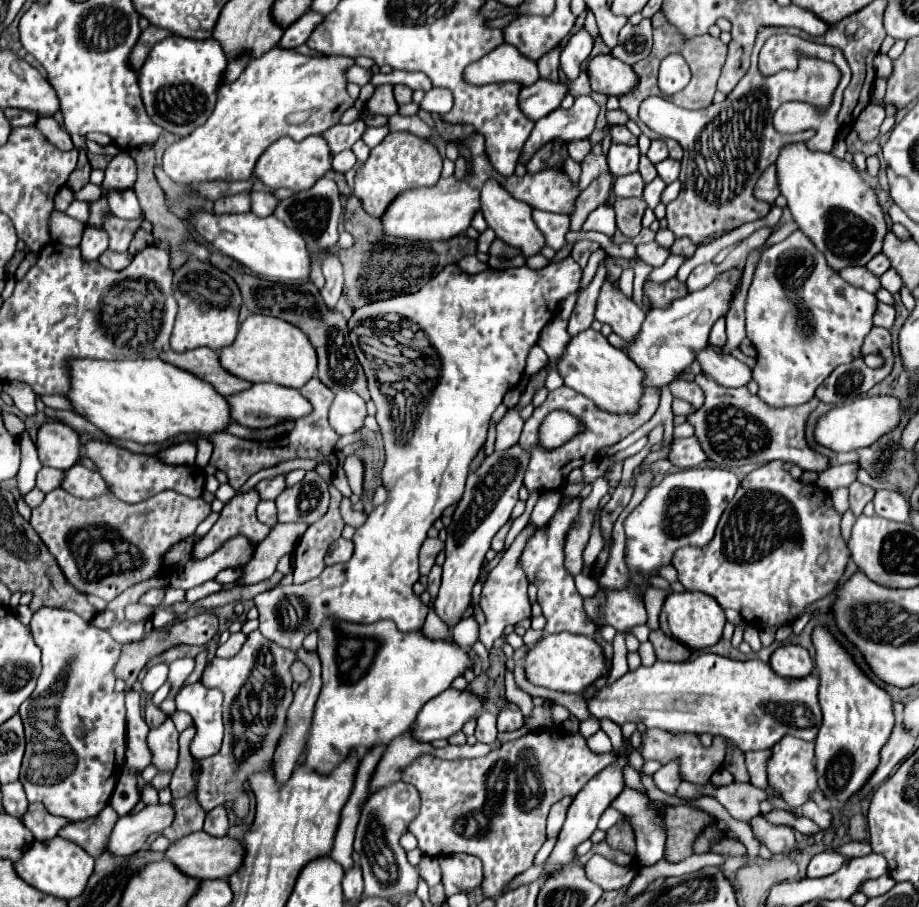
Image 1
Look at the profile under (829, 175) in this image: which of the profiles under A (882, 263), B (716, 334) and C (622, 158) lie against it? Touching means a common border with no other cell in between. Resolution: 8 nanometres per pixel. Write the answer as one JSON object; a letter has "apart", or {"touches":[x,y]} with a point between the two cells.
{"A":{"touches":[871,257]},"B":"apart","C":"apart"}

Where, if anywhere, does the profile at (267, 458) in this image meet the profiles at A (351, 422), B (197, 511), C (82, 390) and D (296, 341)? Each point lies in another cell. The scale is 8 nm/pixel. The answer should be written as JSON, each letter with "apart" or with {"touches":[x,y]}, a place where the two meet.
{"A":{"touches":[328,418]},"B":"apart","C":{"touches":[213,444]},"D":{"touches":[307,383]}}

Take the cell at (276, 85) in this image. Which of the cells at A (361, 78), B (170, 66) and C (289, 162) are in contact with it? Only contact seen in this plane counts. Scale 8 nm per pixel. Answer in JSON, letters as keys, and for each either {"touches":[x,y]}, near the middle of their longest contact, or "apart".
{"A":{"touches":[344,72]},"B":{"touches":[208,116]},"C":{"touches":[275,141]}}

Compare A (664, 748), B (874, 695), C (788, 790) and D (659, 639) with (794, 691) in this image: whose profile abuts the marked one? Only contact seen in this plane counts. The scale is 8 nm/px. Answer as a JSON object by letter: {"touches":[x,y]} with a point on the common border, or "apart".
{"A":{"touches":[671,731]},"B":{"touches":[819,704]},"C":{"touches":[792,735]},"D":{"touches":[672,661]}}

